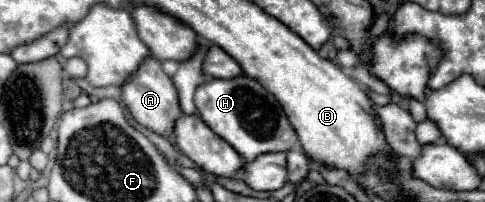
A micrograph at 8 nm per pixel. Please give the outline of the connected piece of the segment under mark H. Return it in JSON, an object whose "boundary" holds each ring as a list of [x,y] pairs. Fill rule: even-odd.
{"boundary":[[[238,75],[234,79],[208,79],[196,89],[194,103],[206,125],[220,135],[224,141],[228,141],[236,153],[244,161],[252,161],[262,153],[278,153],[278,151],[290,151],[294,147],[296,131],[292,131],[292,125],[288,123],[288,117],[284,115],[280,103],[276,103],[272,95],[272,119],[270,119],[270,95],[250,79],[248,75]]]}

